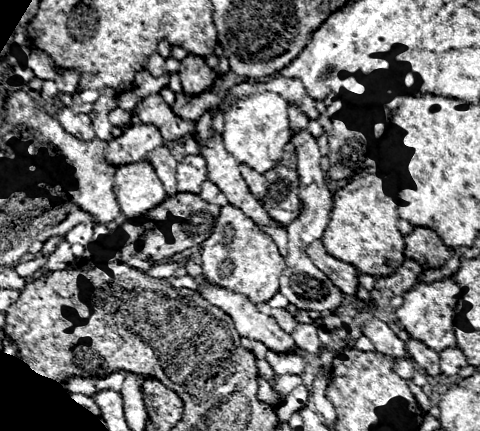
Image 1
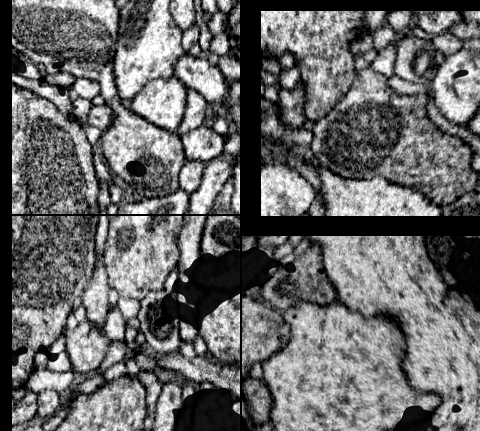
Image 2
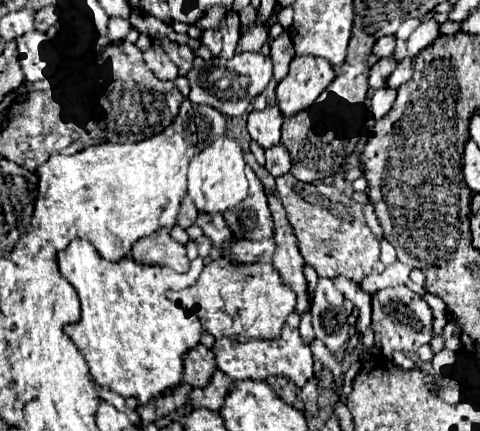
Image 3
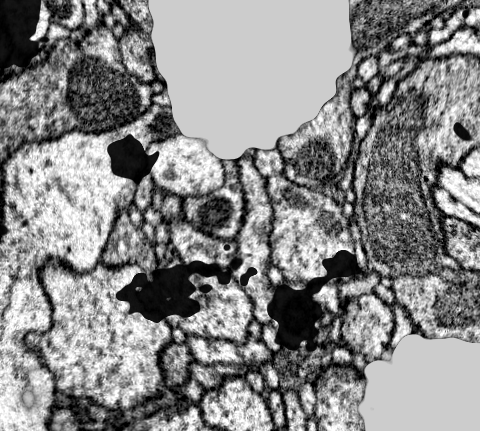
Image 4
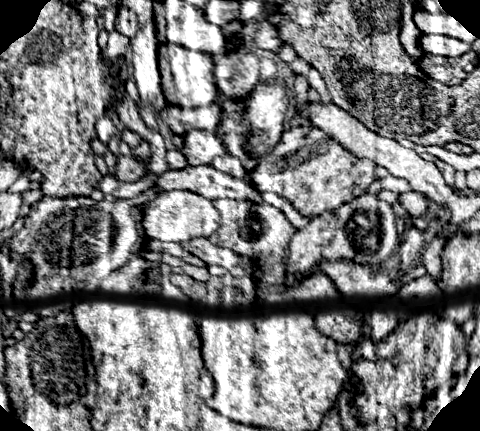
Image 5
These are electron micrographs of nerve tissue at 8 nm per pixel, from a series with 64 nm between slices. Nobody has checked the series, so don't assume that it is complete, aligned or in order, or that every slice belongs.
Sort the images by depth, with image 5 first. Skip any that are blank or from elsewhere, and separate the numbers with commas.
5, 1, 2, 4, 3

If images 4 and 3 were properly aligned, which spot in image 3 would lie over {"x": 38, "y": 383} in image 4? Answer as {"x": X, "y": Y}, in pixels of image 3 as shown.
{"x": 85, "y": 385}

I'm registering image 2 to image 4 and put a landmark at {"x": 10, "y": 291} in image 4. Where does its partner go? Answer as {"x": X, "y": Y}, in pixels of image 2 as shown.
{"x": 449, "y": 340}

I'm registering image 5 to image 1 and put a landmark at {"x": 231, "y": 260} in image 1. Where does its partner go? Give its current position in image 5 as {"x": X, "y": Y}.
{"x": 314, "y": 156}

